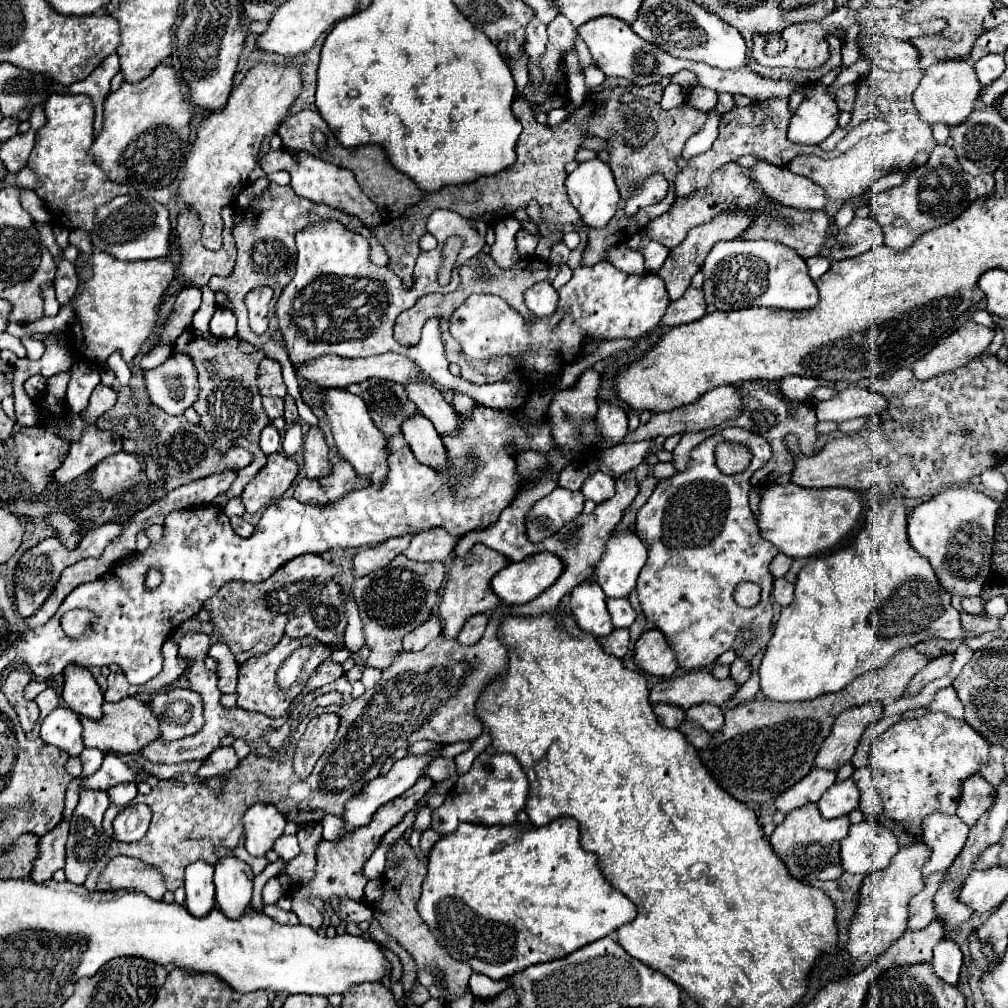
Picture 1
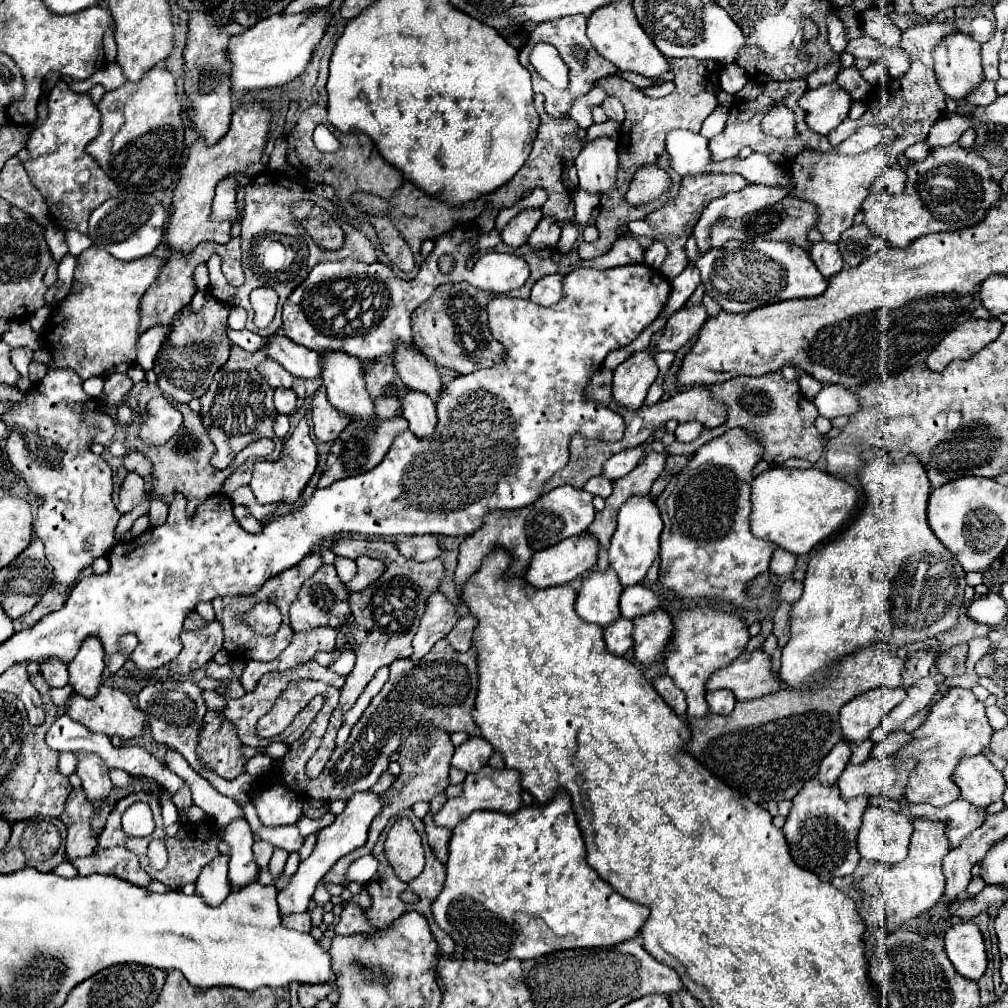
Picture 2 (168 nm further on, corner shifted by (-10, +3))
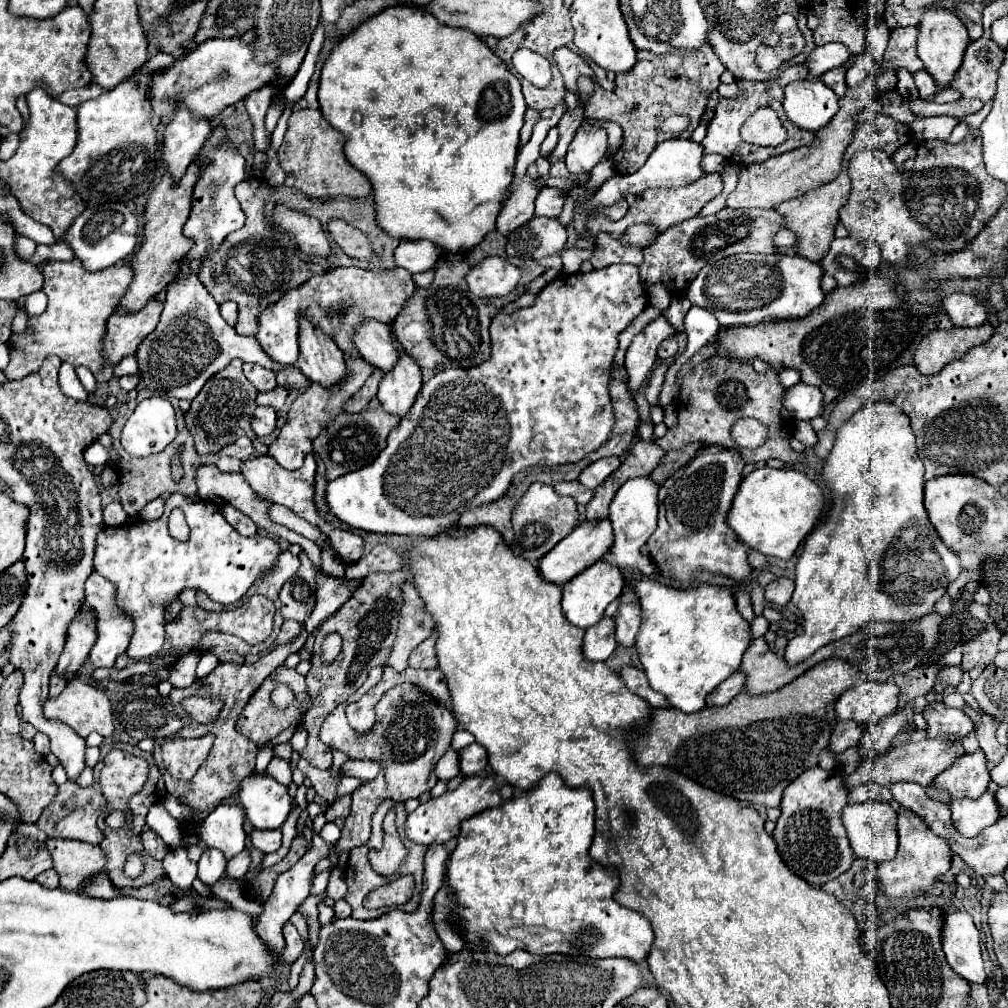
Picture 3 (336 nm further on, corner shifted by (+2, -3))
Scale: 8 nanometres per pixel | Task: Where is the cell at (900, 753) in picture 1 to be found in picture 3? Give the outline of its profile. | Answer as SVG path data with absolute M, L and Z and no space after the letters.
M939 701L927 705L923 717L929 723L929 729L927 729L929 739L935 739L939 735L959 735L959 737L963 737L969 731L973 731L973 721L971 721L969 715L965 715L959 709L951 709L951 707L947 707L945 703L939 703Z

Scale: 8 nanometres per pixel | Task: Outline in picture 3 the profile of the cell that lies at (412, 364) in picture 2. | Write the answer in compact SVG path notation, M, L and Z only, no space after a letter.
M363 321L363 325L359 325L359 333L355 333L355 349L365 361L381 371L389 371L399 359L389 325L383 325L381 321Z

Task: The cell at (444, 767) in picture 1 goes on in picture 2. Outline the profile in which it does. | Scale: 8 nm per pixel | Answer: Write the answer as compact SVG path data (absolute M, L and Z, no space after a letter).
M473 735L455 749L451 767L465 771L465 773L475 773L483 765L487 765L491 753L493 753L491 743L487 743L487 739L483 739L481 735Z

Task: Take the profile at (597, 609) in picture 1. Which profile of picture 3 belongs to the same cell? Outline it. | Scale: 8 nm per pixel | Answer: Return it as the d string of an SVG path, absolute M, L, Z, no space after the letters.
M599 559L597 563L593 563L591 567L583 569L577 577L569 579L567 583L561 585L561 591L563 591L563 599L561 599L561 607L563 607L563 613L565 617L581 627L581 629L587 629L591 625L595 625L603 613L605 613L605 607L615 601L619 595L621 595L621 589L623 589L625 581L623 581L623 575L619 569L611 569L611 565L607 565L603 559Z

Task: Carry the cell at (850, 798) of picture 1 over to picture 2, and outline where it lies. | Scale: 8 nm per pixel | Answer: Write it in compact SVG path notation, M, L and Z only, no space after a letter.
M893 757L887 759L867 759L863 765L847 765L837 781L843 799L853 799L859 795L875 797L885 795L889 799L901 799L907 785L907 777L913 763L907 763L899 773L893 767Z

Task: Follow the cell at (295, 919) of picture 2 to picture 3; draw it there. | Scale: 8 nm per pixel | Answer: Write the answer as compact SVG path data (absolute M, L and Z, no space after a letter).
M285 923L283 935L285 935L285 941L287 941L287 947L285 947L285 951L283 951L283 959L285 959L287 963L295 963L297 957L301 955L301 951L303 951L305 943L303 943L303 939L301 939L301 935L299 935L299 931L295 929L293 923Z

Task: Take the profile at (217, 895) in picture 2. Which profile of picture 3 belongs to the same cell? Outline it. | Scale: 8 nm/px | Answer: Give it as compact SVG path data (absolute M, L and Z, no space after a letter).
M205 849L201 859L199 859L199 879L205 885L213 885L223 873L225 873L227 859L219 849Z

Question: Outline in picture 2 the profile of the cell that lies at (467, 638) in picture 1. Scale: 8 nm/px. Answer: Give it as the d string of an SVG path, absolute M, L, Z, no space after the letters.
M471 613L463 615L459 619L459 623L455 625L455 629L447 635L453 649L457 649L457 651L471 649L473 647L473 631L475 631L475 627L477 627L477 619Z

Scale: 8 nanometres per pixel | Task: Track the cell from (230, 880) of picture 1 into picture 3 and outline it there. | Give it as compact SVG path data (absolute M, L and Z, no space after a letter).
M223 803L209 813L197 829L197 835L203 845L221 849L229 859L245 849L247 833L243 829L243 821L245 809L239 803Z

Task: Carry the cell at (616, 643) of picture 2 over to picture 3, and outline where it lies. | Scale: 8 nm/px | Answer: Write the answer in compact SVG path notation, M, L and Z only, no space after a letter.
M603 617L599 623L591 625L581 643L581 651L587 661L605 661L615 647L615 621L611 617Z

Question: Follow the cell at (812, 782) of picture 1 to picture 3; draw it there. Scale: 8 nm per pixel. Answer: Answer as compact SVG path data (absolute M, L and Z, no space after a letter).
M843 721L843 723L835 725L831 741L829 741L835 755L849 749L849 747L859 745L859 739L861 739L863 731L865 731L865 725L859 725L857 721Z

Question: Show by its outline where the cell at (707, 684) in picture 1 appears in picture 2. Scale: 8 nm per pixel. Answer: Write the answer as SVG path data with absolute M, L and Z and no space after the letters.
M757 649L747 655L739 655L733 663L729 663L723 669L717 669L707 685L705 691L715 691L715 689L729 689L733 691L735 699L755 699L769 695L779 689L787 689L781 685L781 681L769 671L771 663L769 657Z

